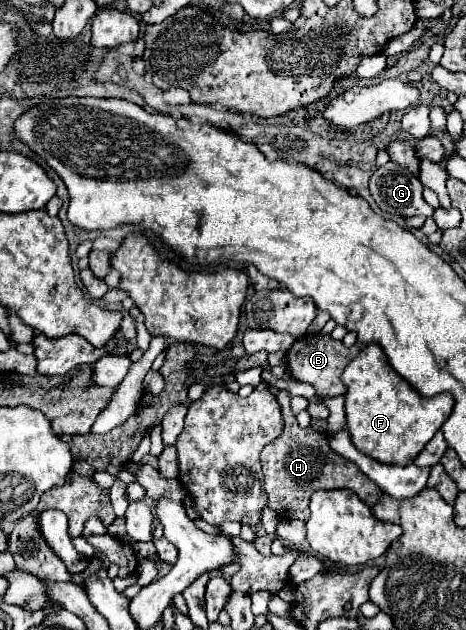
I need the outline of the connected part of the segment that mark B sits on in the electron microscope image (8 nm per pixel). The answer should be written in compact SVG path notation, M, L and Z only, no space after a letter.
M306 334L292 344L290 352L286 354L286 358L288 358L286 366L288 366L294 380L312 384L316 388L316 394L320 394L320 396L340 396L340 394L346 392L346 386L342 384L342 372L348 366L348 362L358 356L358 352L360 352L358 344L346 348L342 342L332 340L332 336Z

